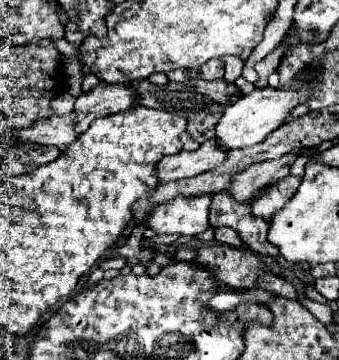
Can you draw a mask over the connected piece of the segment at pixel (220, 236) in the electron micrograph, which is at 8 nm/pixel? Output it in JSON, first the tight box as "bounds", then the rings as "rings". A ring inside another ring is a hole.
{"bounds":[214,227,244,247],"rings":[[[216,227],[214,229],[214,239],[218,243],[224,243],[224,245],[230,245],[230,247],[240,247],[244,243],[240,243],[240,237],[236,235],[236,231],[232,231],[230,227]]]}

